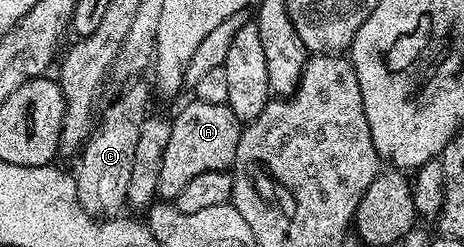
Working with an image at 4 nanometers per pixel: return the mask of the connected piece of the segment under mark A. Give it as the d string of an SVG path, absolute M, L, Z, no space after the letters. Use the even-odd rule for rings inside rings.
M191 100L188 106L181 107L179 115L171 118L169 144L161 156L161 172L157 175L158 197L174 200L177 192L181 192L193 176L201 176L201 172L230 171L235 165L240 129L239 118L226 105Z

